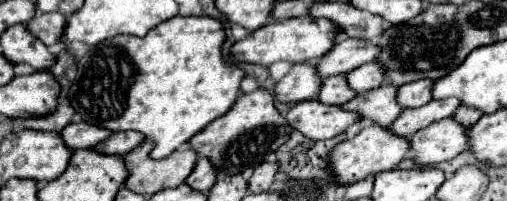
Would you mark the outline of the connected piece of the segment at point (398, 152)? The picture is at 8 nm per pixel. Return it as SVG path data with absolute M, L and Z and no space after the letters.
M368 125L354 139L342 141L330 151L328 169L338 185L352 185L380 171L394 169L406 157L406 153L408 153L408 141L404 137L398 137L380 125Z

